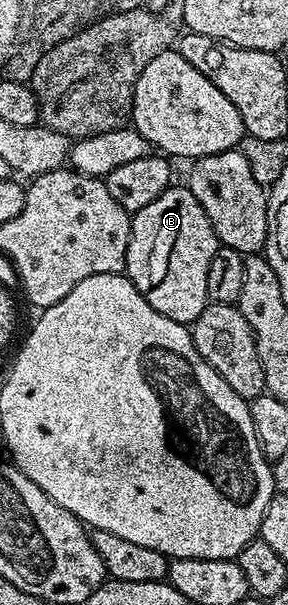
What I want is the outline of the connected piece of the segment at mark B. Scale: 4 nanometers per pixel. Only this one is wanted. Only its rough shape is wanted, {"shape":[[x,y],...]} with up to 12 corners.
{"shape":[[188,186],[129,225],[124,274],[163,317],[210,302],[217,234]]}

